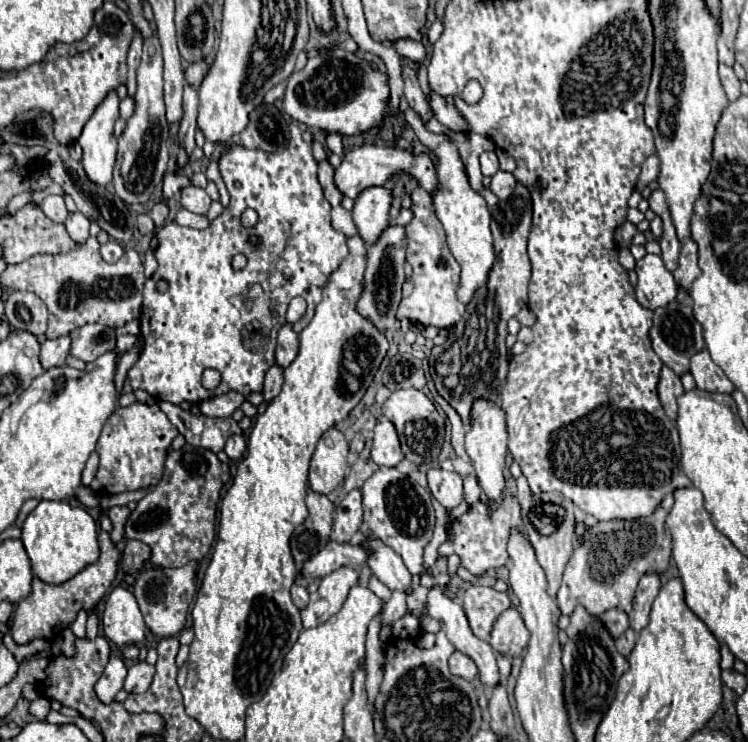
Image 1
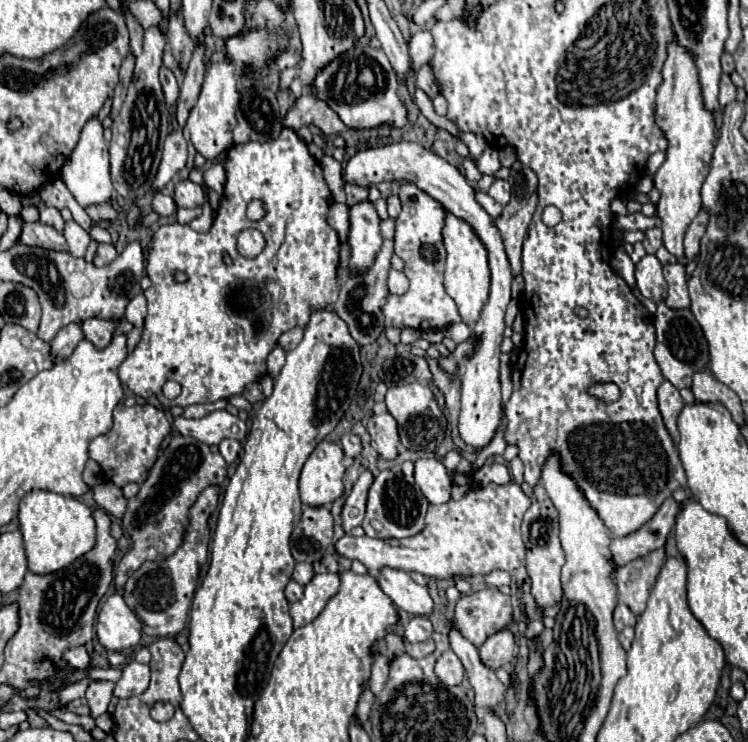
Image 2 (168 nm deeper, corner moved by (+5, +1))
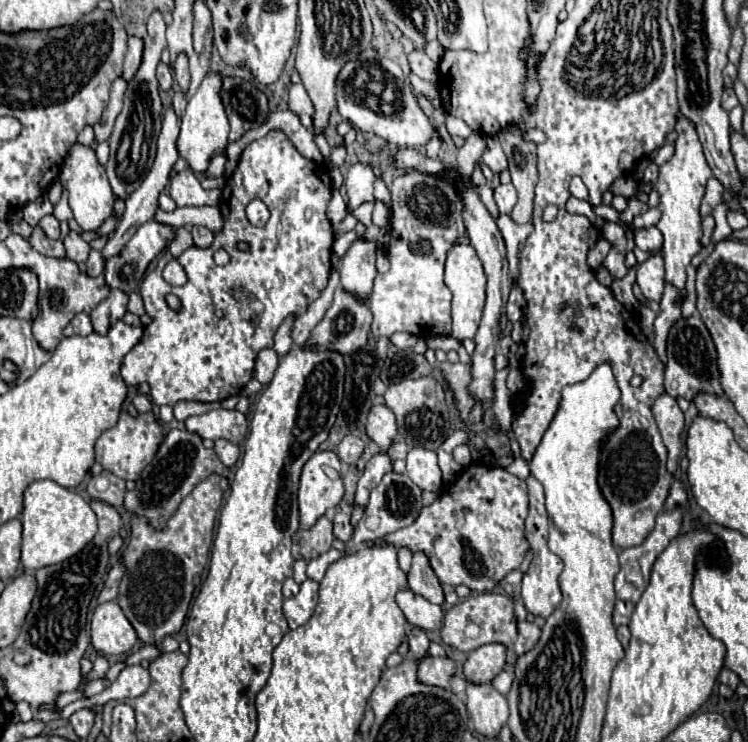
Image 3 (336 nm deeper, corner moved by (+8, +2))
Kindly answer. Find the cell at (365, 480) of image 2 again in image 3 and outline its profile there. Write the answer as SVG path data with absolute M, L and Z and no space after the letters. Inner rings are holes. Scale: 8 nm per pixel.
M385 451L373 455L373 459L365 465L365 471L357 483L355 491L355 507L365 507L369 503L369 493L371 489L381 481L385 473L391 471L391 459L387 457Z

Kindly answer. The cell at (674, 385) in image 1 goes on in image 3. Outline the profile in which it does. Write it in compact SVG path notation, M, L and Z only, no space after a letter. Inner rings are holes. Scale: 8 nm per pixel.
M663 393L653 403L653 417L655 417L657 427L661 431L663 443L669 451L667 467L671 473L675 473L675 469L679 465L679 457L683 453L683 431L685 431L683 411L679 409L677 401L671 395Z

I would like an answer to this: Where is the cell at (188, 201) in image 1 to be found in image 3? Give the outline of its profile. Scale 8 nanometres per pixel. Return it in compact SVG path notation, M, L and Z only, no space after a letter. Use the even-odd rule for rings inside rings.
M191 169L181 171L171 177L171 187L169 195L177 203L177 207L187 207L187 205L217 205L219 203L219 189L205 191L199 185L199 179L193 175Z

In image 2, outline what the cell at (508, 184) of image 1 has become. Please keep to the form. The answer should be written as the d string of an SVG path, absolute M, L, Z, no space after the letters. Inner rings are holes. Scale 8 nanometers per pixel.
M496 178L496 182L492 184L492 188L488 190L488 194L498 202L498 204L508 204L508 200L510 200L510 184L506 182L506 180L498 180Z

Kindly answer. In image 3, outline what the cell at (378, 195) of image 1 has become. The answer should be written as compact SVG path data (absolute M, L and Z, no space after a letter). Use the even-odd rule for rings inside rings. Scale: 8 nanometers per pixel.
M357 237L339 265L341 285L345 291L355 293L361 299L367 299L373 289L373 279L377 275L375 269L377 243Z

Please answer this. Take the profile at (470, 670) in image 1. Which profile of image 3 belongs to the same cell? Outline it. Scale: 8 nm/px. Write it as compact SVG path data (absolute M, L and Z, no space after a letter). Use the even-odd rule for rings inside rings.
M425 657L419 663L419 679L427 685L437 685L449 689L449 681L455 675L457 665L449 657Z

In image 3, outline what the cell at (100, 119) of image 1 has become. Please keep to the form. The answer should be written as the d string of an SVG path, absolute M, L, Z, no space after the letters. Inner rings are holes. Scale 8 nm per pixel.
M83 143L73 145L69 155L65 157L59 181L69 193L69 207L73 211L75 221L81 225L83 231L95 231L107 217L111 217L115 195L109 187L105 167L99 163L95 151L89 145L83 145Z

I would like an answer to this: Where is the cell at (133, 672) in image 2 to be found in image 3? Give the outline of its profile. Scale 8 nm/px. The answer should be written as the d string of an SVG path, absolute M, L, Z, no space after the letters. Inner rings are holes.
M131 665L131 667L125 667L119 673L117 681L111 683L103 693L99 693L95 697L72 702L60 711L37 711L34 713L33 720L43 721L44 723L56 719L68 720L74 712L85 707L103 706L111 699L121 701L121 699L129 699L129 697L139 697L139 695L143 695L149 689L149 683L151 683L149 671L145 667L141 667L141 665Z

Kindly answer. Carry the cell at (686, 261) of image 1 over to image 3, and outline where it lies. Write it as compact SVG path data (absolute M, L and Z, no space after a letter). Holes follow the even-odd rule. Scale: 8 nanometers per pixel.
M711 179L711 181L707 183L707 191L705 191L705 197L703 197L701 209L699 209L701 219L707 217L707 215L711 215L713 209L723 201L723 191L725 191L725 187L723 187L717 179Z

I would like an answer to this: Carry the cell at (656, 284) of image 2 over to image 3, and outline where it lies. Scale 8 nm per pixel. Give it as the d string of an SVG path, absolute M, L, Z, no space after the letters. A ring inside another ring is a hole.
M649 257L637 269L637 285L647 301L661 301L663 285L665 285L665 271L663 271L663 257Z

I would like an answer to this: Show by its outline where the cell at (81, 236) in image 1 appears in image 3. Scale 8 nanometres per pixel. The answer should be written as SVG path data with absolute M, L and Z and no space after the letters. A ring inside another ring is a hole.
M69 231L69 233L65 235L63 243L65 243L65 249L67 249L67 257L69 257L71 261L75 261L75 263L87 261L87 255L89 255L89 249L91 249L91 247L87 245L87 241L81 239L79 233Z

